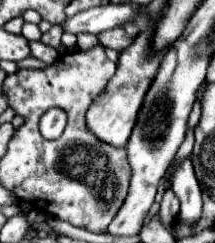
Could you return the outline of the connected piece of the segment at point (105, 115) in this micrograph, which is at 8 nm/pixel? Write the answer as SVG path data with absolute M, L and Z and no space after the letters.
M154 20L150 22L150 26L148 26L146 32L138 34L138 38L134 40L132 46L128 46L126 50L120 52L116 74L112 76L110 84L106 86L106 90L94 100L94 104L86 112L86 128L94 136L98 136L98 140L102 140L106 144L114 144L114 148L124 148L126 146L126 142L130 138L130 132L134 128L136 114L140 110L142 98L144 98L144 94L146 94L152 78L156 76L158 64L162 60L162 54L156 56L156 58L148 58L152 32L154 32Z

